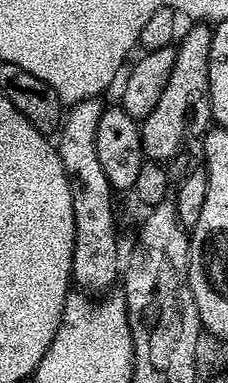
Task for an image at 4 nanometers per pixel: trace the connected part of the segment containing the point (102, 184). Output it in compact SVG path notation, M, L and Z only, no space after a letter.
M102 99L82 100L66 109L65 119L57 133L59 157L71 177L71 193L73 194L73 224L75 226L75 242L73 244L73 266L71 275L74 283L79 284L84 293L103 294L111 283L116 283L119 268L119 236L115 233L115 204L111 201L113 189L109 178L105 178L105 170L101 170L101 162L97 162L97 122L101 122L105 104Z

